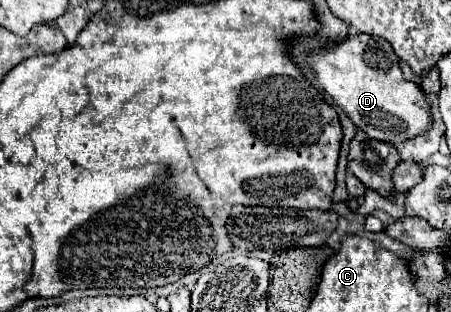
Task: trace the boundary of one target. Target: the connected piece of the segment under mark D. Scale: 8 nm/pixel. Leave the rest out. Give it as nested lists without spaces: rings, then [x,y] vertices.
[[[368,34],[348,36],[344,42],[330,46],[330,48],[322,48],[310,56],[310,68],[314,70],[316,80],[324,88],[324,94],[328,98],[334,98],[334,106],[342,108],[348,114],[348,118],[360,130],[364,130],[370,138],[382,140],[382,142],[392,142],[392,144],[400,144],[414,136],[420,136],[420,134],[428,132],[432,126],[430,104],[426,100],[424,90],[416,82],[410,82],[404,78],[398,62],[400,62],[398,56],[394,54],[394,50],[390,48],[390,44],[386,40],[368,36]]]

